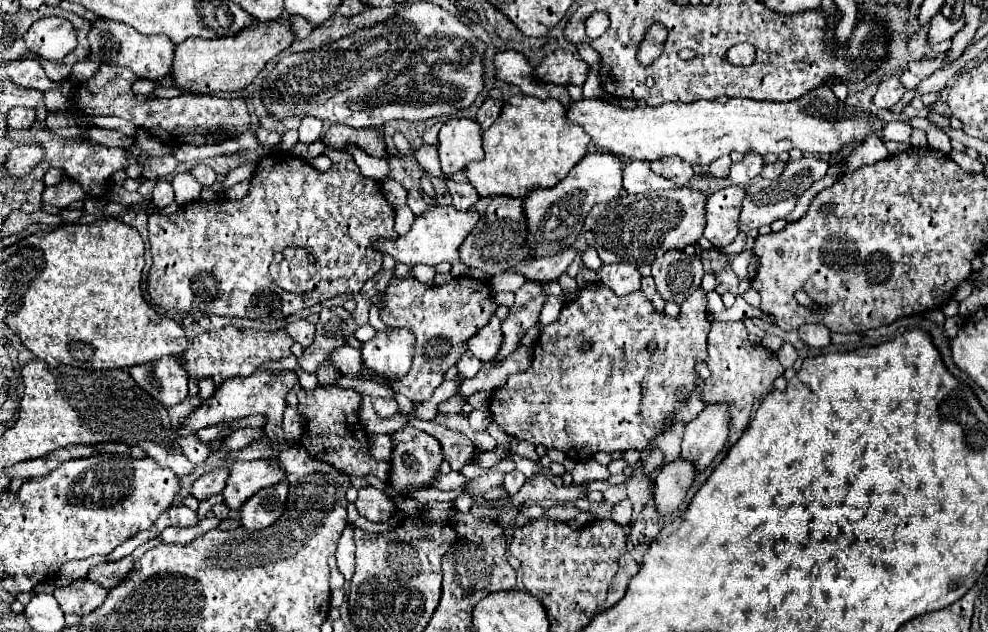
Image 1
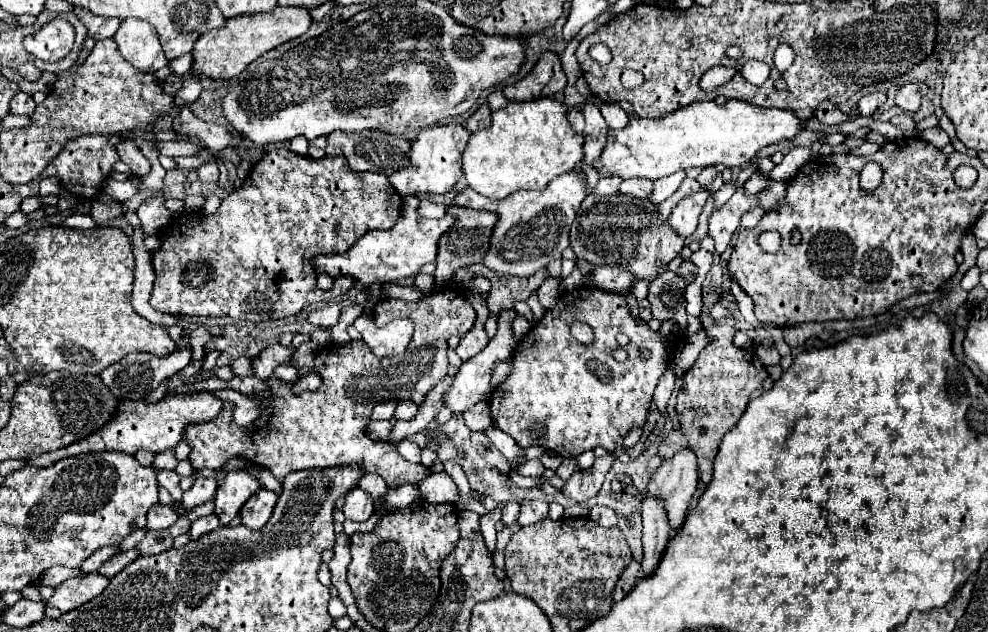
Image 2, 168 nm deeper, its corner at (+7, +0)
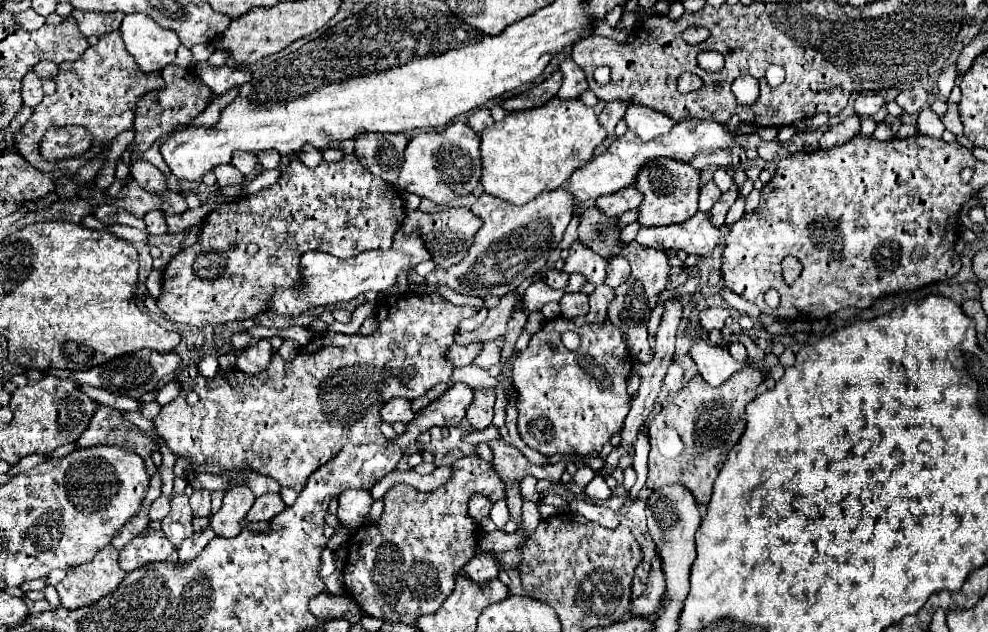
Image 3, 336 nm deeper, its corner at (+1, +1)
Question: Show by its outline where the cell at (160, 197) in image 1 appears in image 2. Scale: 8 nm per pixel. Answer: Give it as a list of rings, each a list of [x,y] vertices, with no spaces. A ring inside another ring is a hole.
[[[160,197],[148,199],[138,207],[138,219],[142,223],[144,235],[156,235],[164,225],[170,223],[170,211],[164,207],[164,201]]]

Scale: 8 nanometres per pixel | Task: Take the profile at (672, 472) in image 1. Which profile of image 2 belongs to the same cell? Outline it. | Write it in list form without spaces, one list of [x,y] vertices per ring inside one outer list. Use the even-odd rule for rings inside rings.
[[[646,497],[642,501],[642,547],[644,547],[644,559],[642,559],[642,571],[644,577],[650,577],[654,573],[654,567],[658,567],[664,549],[668,547],[668,541],[672,537],[666,511],[662,507],[662,501],[656,497]]]

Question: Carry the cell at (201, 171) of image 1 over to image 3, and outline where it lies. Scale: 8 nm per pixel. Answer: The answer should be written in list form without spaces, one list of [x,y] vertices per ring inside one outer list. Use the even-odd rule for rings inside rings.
[[[220,164],[214,168],[220,186],[238,186],[244,182],[244,176],[232,164]]]

